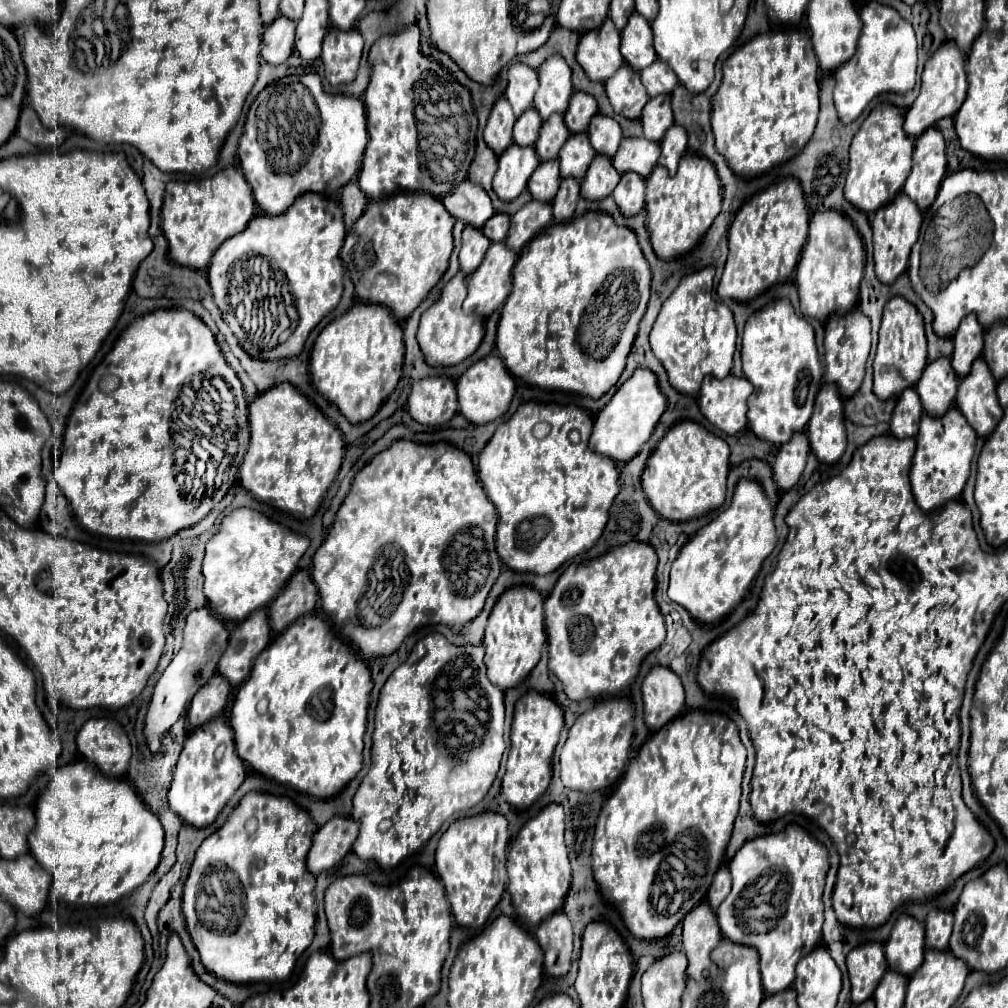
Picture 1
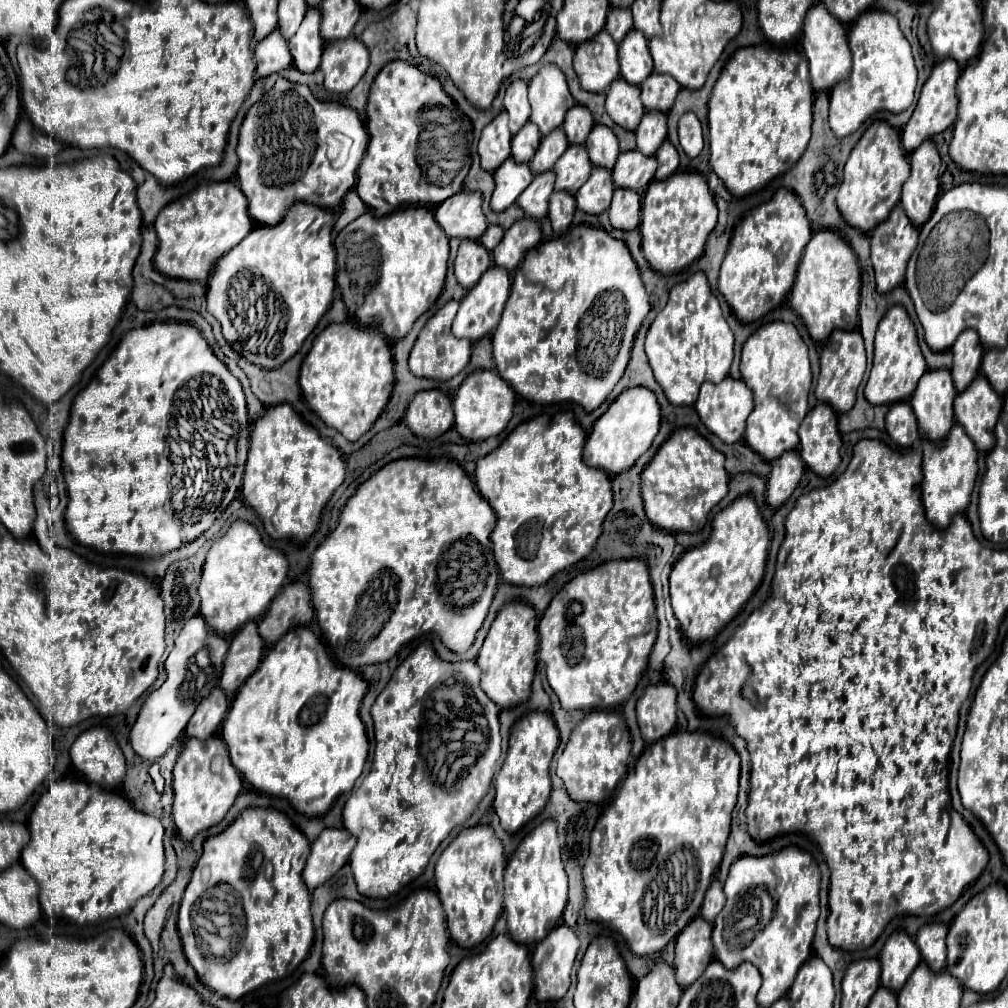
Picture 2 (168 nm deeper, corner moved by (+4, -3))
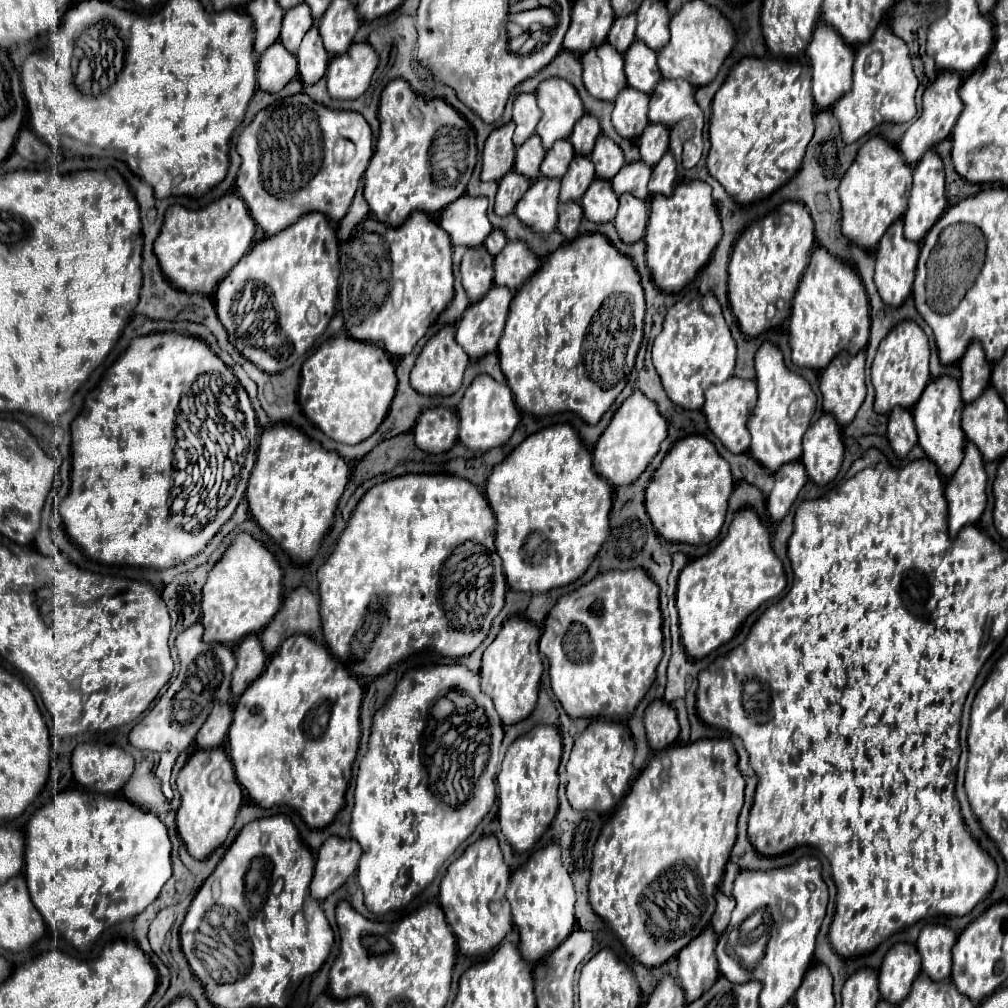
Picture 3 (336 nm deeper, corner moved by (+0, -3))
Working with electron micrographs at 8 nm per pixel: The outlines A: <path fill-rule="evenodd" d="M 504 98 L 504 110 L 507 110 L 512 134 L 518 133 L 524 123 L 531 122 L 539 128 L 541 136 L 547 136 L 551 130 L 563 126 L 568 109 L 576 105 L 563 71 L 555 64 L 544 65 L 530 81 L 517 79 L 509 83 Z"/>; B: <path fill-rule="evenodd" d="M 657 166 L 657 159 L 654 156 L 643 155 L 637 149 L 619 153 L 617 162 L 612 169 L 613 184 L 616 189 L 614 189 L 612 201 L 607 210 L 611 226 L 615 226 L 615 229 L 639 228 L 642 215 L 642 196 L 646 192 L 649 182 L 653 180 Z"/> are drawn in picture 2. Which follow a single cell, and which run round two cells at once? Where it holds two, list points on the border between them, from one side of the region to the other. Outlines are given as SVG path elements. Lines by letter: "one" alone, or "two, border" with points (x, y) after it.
A: two, border (528, 81), (527, 99), (530, 109), (528, 119), (530, 121)
B: two, border (615, 187), (632, 188), (642, 195)

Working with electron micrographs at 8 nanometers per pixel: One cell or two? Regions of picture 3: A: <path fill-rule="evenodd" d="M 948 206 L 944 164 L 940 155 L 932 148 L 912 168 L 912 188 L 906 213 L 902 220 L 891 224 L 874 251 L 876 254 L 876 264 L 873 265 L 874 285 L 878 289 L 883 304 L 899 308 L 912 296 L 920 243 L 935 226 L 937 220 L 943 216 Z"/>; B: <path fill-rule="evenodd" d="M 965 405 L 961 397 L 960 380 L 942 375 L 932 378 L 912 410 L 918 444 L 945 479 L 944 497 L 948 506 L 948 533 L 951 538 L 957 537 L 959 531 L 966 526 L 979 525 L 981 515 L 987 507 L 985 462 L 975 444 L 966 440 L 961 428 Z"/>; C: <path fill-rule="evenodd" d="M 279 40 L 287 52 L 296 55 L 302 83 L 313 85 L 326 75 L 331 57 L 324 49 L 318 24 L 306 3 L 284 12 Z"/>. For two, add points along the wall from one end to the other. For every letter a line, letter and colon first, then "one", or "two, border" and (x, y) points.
A: two, border (902, 220), (903, 234), (909, 240), (919, 244)
B: two, border (966, 440), (962, 460), (952, 475), (945, 479)
C: two, border (315, 23), (301, 40), (296, 54)

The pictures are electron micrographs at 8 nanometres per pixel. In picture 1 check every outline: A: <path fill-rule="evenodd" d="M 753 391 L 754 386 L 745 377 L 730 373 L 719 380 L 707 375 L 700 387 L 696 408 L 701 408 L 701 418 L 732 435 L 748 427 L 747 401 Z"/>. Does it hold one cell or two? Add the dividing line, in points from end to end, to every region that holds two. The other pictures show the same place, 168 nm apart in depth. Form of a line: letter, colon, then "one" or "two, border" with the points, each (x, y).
A: one

